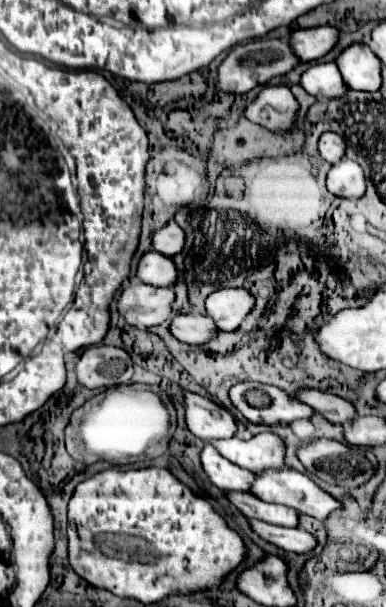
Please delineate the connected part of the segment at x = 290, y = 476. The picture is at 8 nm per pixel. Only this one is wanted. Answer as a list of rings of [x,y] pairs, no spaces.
[[[283,468],[283,470],[265,470],[265,472],[257,472],[257,478],[253,480],[253,494],[265,502],[273,502],[273,504],[285,504],[291,506],[295,510],[299,510],[301,514],[313,516],[317,520],[327,520],[331,512],[337,512],[343,508],[343,504],[333,498],[331,494],[327,494],[325,490],[321,490],[309,476],[293,470],[293,468]]]

